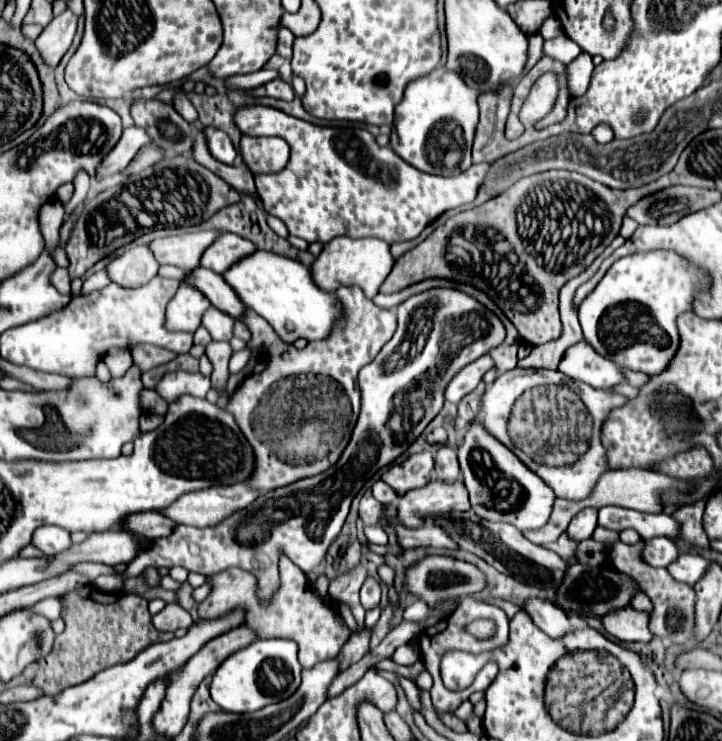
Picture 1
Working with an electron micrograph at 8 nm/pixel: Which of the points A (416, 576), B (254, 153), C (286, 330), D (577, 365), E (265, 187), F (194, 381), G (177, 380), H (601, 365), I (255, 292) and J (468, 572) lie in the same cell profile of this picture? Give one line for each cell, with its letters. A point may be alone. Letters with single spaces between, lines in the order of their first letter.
A J
B
C I
D H
E
F G

